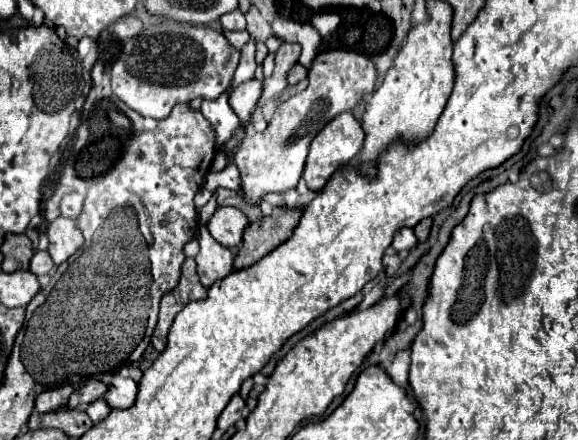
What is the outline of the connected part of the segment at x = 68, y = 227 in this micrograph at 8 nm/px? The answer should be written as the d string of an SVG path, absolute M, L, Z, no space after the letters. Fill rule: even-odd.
M58 217L56 221L52 221L46 233L50 239L48 253L56 265L64 263L84 243L84 235L80 233L78 223L72 219L66 219L66 217Z

